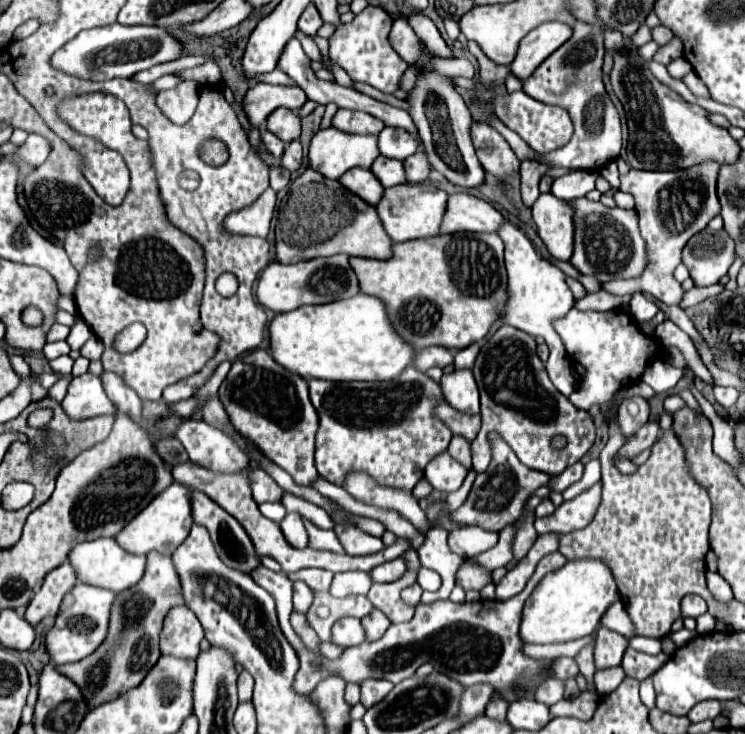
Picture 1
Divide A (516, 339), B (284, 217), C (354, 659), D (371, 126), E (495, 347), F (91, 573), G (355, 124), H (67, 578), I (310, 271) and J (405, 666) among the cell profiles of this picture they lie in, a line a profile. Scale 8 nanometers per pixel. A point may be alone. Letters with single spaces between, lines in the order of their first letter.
A E
B
C J
D G
F
H
I

